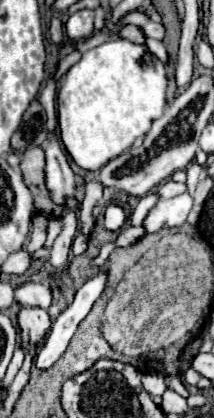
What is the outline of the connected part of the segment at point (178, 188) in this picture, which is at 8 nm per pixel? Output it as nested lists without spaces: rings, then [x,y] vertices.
[[[166,180],[166,182],[162,182],[160,184],[160,188],[156,190],[162,198],[174,198],[174,196],[178,196],[178,194],[184,194],[188,188],[186,188],[186,184],[178,184],[178,182],[174,182],[174,180]]]

